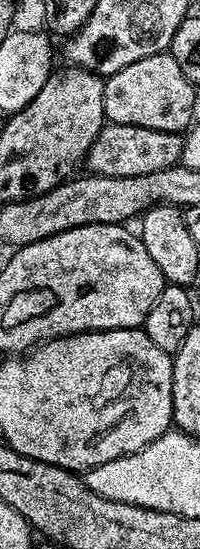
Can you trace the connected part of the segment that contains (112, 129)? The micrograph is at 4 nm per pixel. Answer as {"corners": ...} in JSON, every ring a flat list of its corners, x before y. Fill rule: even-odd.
{"corners":[[107,123,87,152,86,166,93,175,106,177,134,177,162,171,175,167,181,161,184,140,181,133]]}

